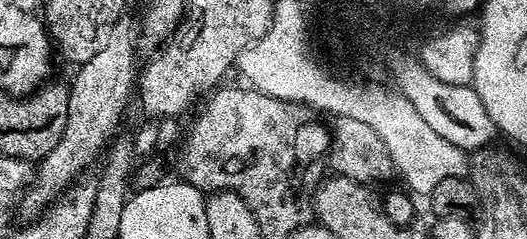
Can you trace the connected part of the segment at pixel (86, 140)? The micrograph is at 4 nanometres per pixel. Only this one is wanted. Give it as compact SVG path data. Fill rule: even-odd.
M122 20L113 28L112 35L109 36L103 47L98 48L98 52L94 52L94 56L90 56L90 60L79 63L77 70L80 71L77 72L76 79L68 86L68 111L66 112L66 128L62 128L62 140L58 140L58 144L54 144L54 148L50 148L50 152L45 158L39 159L30 183L31 189L26 194L26 198L29 198L34 205L40 206L39 208L47 207L53 199L73 185L79 179L76 177L96 157L99 159L102 151L111 143L118 128L116 125L119 124L120 117L123 116L124 109L128 106L128 96L131 92L133 95L134 92L134 81L138 74L136 50L138 51L137 27L133 23L131 26L128 20Z

